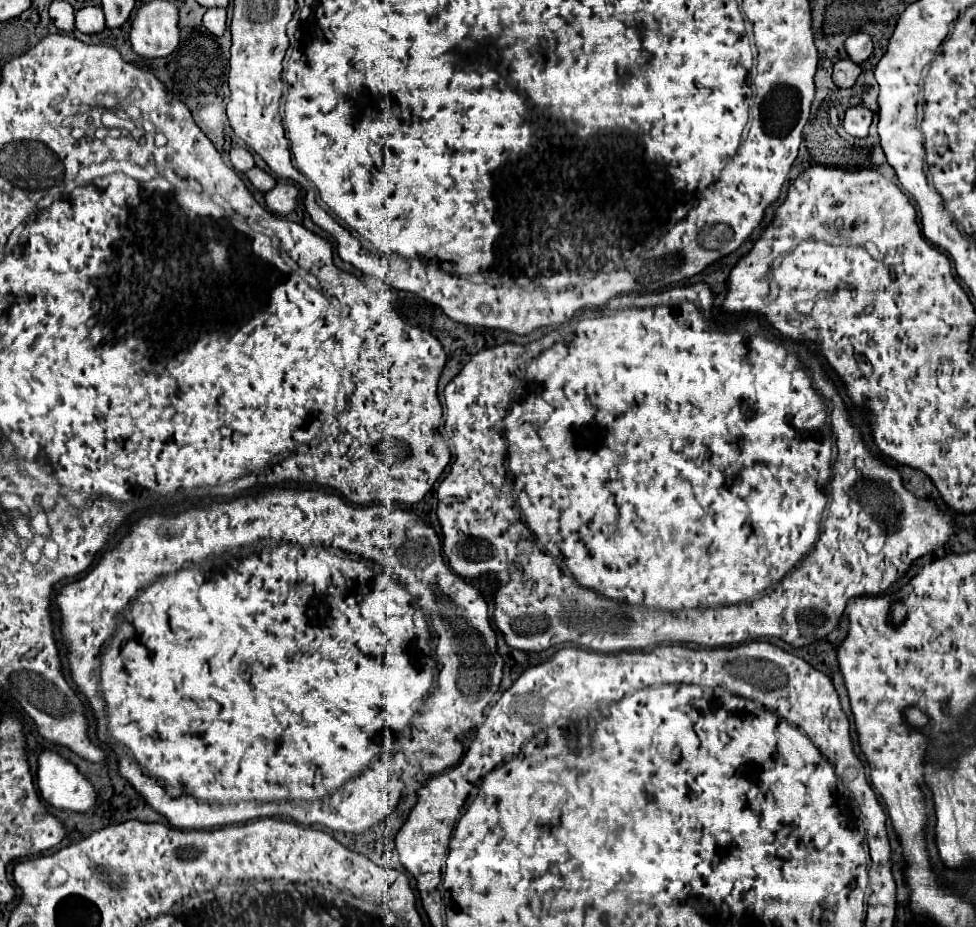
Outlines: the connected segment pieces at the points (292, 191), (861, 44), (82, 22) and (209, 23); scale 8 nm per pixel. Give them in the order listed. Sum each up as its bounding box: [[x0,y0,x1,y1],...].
[[266,183,300,215],[846,31,872,63],[76,7,106,33],[204,9,226,37]]

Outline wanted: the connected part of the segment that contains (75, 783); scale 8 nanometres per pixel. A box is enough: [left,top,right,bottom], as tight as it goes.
[38,751,96,811]

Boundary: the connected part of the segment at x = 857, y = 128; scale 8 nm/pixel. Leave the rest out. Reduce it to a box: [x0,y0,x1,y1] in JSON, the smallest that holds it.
[844,107,872,139]

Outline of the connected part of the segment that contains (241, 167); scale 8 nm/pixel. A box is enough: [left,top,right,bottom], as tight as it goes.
[230,147,254,171]

